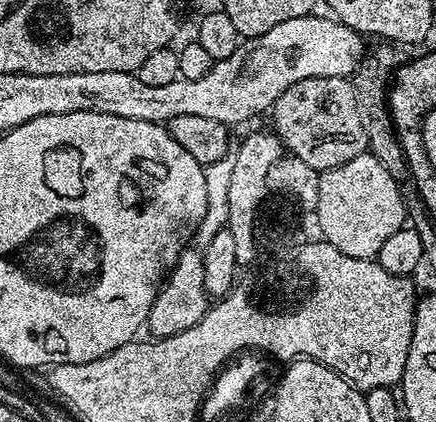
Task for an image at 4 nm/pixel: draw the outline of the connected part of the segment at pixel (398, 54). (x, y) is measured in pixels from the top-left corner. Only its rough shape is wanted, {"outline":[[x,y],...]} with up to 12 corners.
{"outline":[[377,42],[352,82],[368,155],[405,186],[409,167],[389,119],[389,86],[412,44]]}

